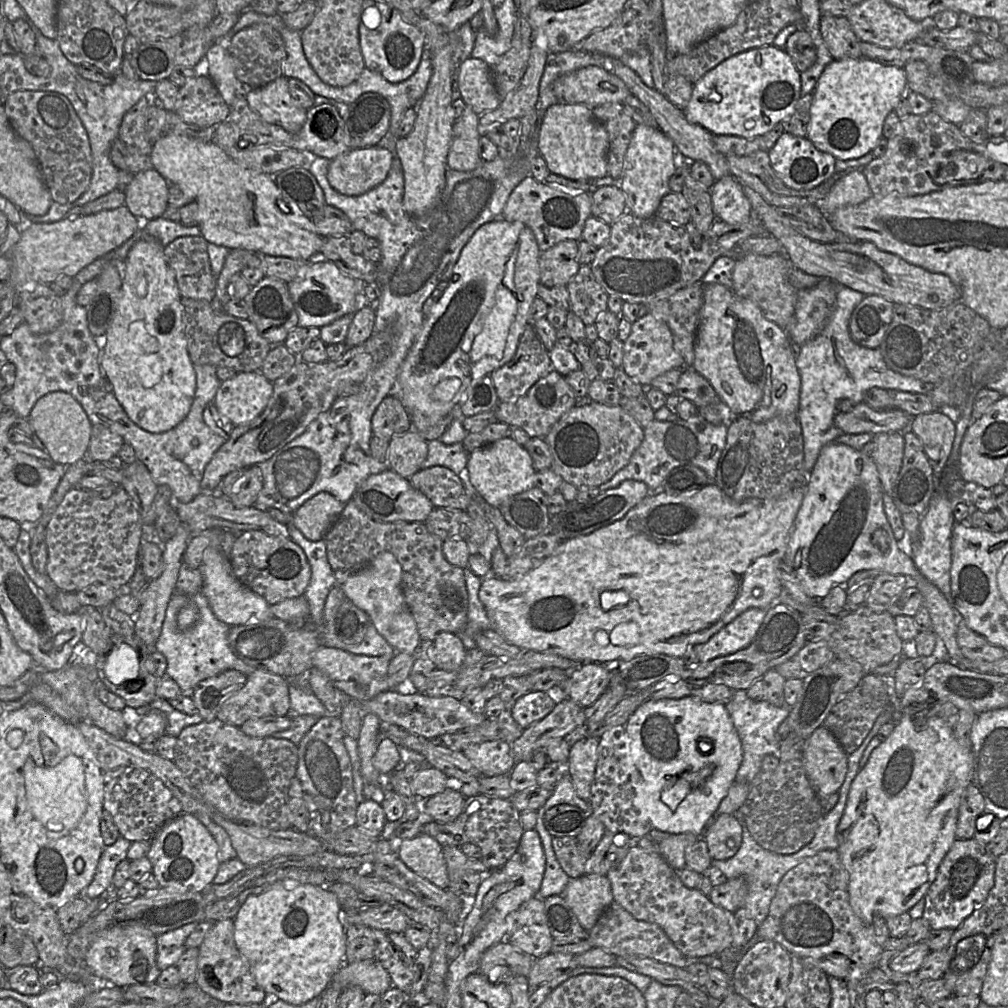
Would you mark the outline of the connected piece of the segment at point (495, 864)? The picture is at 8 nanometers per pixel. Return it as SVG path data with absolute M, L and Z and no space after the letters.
M484 794L465 797L461 814L450 823L439 823L423 817L421 833L436 839L441 846L460 847L474 843L481 849L481 861L490 870L503 866L517 851L523 829L520 812L510 799L489 797Z

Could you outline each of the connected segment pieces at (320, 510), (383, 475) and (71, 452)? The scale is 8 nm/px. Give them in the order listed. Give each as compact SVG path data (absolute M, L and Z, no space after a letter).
M320 492L304 502L290 521L311 541L319 541L344 509L344 504L328 492Z
M391 469L369 475L360 483L351 500L371 519L382 523L424 522L434 509L432 502L422 492L413 488L408 479Z
M57 391L40 398L34 405L28 422L54 462L69 466L87 456L92 424L81 405L70 394Z

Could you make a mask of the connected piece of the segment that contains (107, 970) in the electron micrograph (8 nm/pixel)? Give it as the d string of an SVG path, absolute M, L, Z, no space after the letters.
M116 925L101 932L93 941L86 965L99 978L126 988L130 985L156 983L161 970L157 966L157 938L140 925Z

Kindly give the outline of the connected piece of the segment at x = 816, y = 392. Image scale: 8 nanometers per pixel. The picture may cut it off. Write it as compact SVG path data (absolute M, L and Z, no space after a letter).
M839 285L836 306L826 326L817 336L797 348L796 366L801 379L798 419L803 437L804 469L808 472L814 467L821 448L844 433L834 424L838 400L849 399L855 404L860 403L865 392L873 387L928 393L934 386L891 370L879 348L866 348L852 340L850 318L865 296L859 291Z

